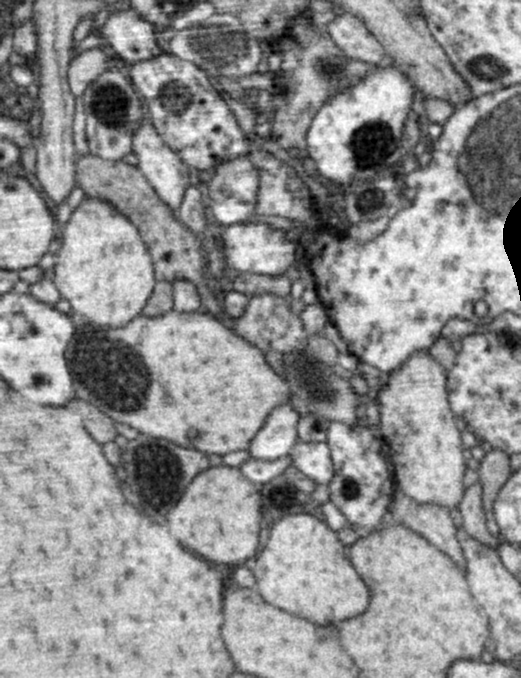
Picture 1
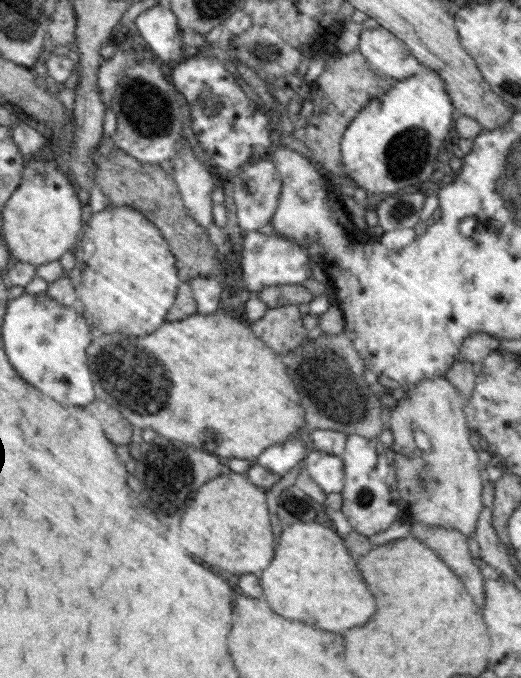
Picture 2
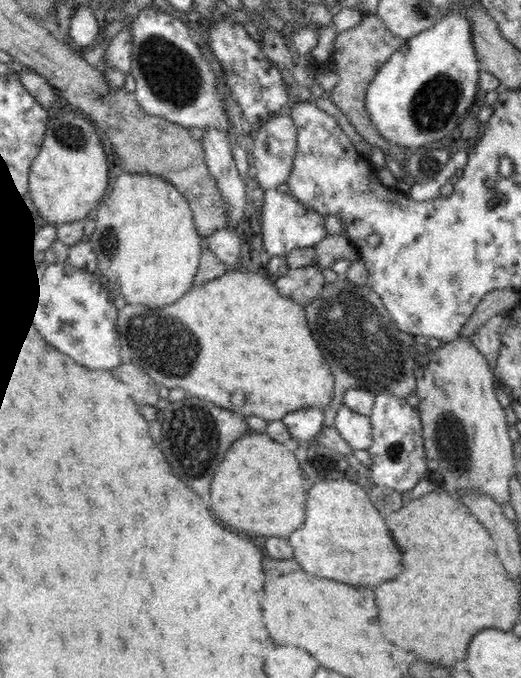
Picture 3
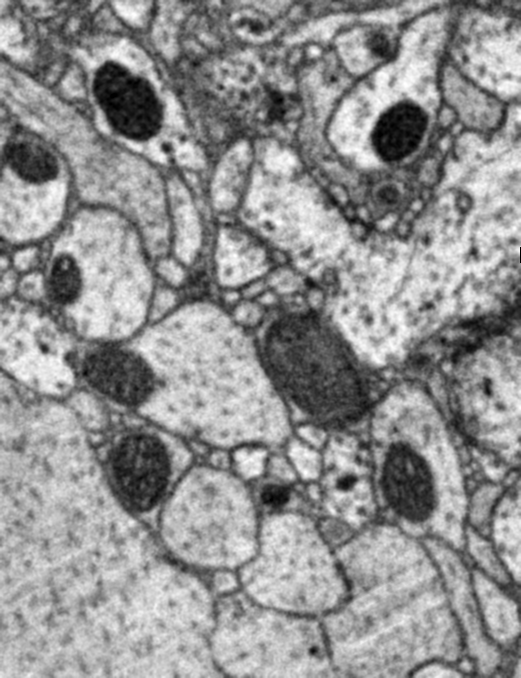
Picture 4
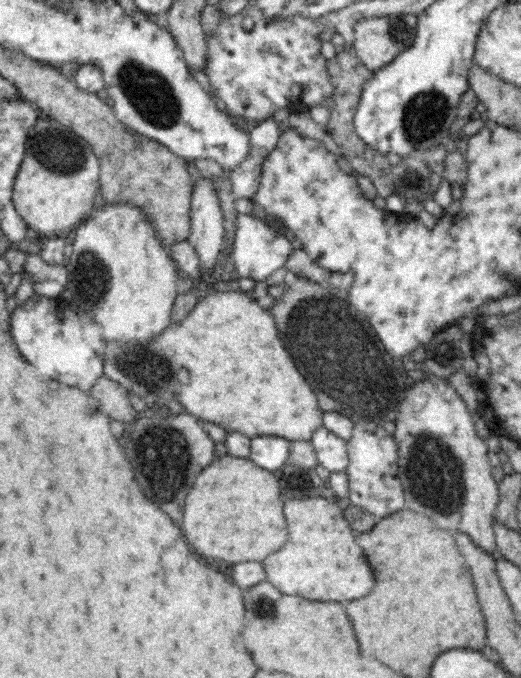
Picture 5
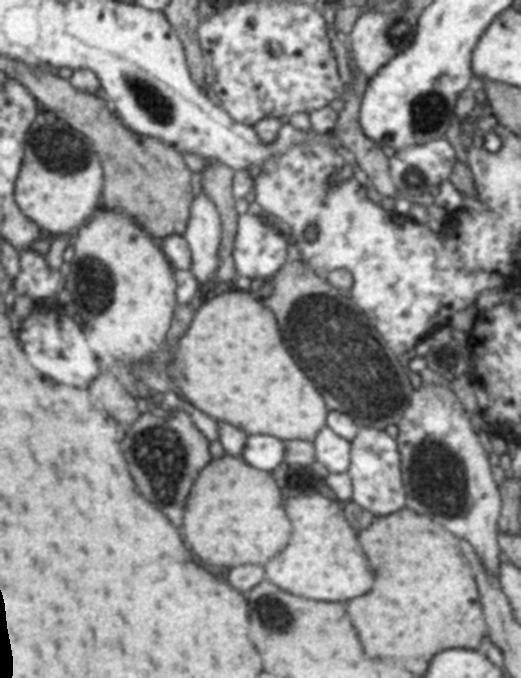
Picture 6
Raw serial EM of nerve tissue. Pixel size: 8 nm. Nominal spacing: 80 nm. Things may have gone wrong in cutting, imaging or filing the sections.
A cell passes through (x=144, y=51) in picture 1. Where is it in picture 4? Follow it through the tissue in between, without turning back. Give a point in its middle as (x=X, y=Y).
(x=134, y=4)

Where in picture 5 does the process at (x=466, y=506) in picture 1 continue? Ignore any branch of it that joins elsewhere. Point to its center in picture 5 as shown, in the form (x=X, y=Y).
(x=508, y=541)

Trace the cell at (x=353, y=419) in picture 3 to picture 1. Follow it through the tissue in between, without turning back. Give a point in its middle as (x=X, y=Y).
(x=314, y=459)

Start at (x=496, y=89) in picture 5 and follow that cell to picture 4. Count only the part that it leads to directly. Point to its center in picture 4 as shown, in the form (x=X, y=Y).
(x=480, y=112)

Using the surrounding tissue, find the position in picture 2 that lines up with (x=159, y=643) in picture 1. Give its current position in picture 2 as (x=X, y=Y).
(x=163, y=646)

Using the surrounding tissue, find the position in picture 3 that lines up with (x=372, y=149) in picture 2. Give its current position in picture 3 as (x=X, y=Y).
(x=393, y=107)

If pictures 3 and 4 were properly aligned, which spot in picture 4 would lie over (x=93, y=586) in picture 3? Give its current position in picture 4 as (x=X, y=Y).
(x=40, y=613)

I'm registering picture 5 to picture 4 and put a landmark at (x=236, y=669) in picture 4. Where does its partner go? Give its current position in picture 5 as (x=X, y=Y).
(x=261, y=659)

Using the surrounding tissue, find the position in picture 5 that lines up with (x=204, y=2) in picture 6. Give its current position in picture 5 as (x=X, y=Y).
(x=204, y=2)

